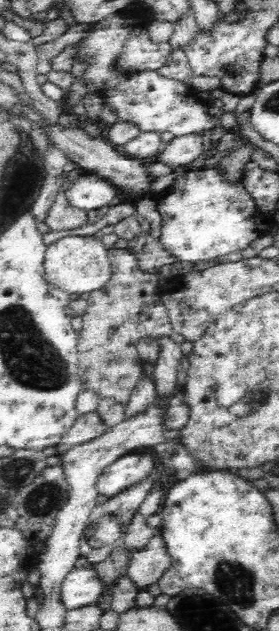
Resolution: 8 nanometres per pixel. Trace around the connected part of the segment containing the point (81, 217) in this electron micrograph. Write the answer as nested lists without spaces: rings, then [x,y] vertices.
[[[64,191],[58,193],[58,196],[53,200],[50,207],[50,212],[46,216],[46,226],[50,230],[74,230],[79,226],[88,225],[88,213],[80,211],[77,208],[70,206],[66,200]]]

